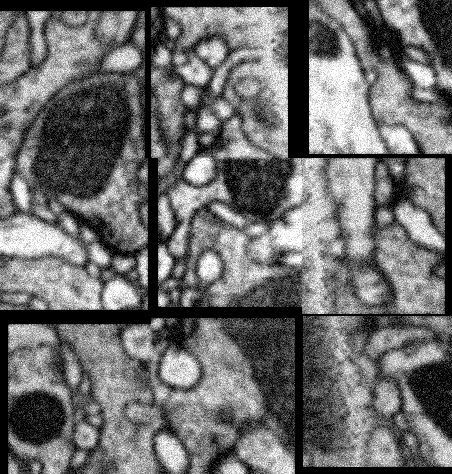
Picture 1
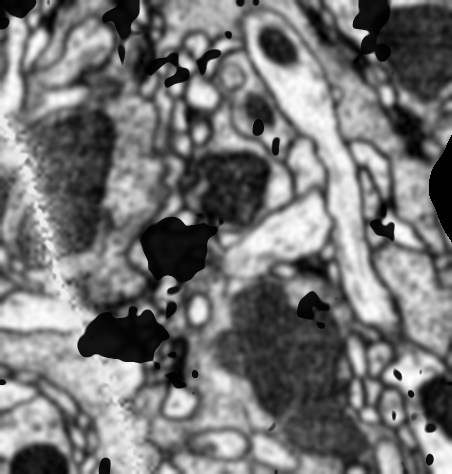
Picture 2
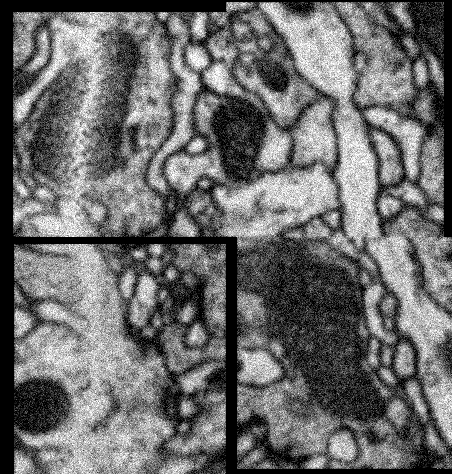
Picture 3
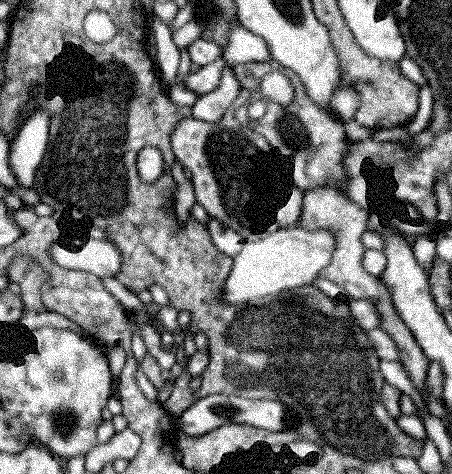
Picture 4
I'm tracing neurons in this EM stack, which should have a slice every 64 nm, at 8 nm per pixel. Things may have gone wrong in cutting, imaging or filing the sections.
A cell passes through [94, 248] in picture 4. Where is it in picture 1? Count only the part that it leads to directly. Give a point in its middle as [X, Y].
[24, 236]

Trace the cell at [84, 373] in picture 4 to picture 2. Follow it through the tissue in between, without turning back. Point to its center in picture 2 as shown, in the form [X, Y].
[26, 453]

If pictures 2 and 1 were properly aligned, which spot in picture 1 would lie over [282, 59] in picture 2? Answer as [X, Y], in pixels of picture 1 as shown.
[317, 42]

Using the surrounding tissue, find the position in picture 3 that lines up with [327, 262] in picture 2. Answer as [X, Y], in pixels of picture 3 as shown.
[331, 223]

